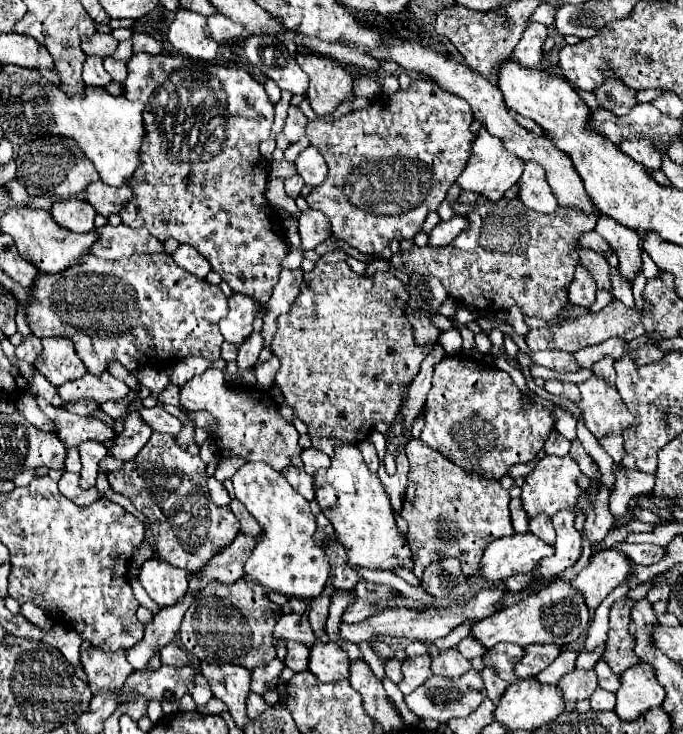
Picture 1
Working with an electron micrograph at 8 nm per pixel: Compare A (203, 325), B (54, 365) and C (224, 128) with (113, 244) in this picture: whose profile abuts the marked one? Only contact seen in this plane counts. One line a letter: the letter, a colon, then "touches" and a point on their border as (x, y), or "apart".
A: touches (123, 257)
B: apart
C: touches (146, 228)

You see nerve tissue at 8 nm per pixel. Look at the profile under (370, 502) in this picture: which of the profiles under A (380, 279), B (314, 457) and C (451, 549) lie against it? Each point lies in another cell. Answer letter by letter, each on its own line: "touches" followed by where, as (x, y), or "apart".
A: touches (342, 445)
B: touches (324, 468)
C: touches (411, 552)

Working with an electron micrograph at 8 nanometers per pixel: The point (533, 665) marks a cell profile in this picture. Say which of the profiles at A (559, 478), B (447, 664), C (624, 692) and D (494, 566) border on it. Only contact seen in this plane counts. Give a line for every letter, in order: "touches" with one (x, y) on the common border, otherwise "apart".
A: apart
B: apart
C: apart
D: apart

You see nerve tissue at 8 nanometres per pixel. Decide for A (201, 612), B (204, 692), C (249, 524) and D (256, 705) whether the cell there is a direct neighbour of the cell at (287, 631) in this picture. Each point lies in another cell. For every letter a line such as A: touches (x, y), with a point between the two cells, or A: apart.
A: touches (273, 628)
B: apart
C: apart
D: apart

